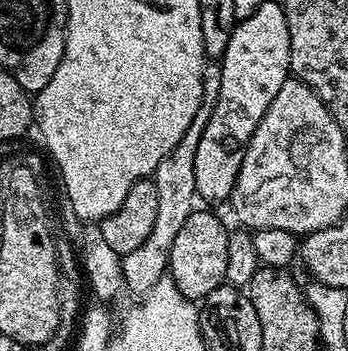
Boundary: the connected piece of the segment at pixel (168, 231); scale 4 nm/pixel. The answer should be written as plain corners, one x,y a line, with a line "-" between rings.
208,61
203,67
203,95
201,96
201,108
197,108
197,116
193,116
193,124
185,128
185,136
157,164
153,175
153,181
157,188
157,221
153,224
153,232
149,232
149,240
141,244
141,248
133,248
133,252
122,255
121,278
136,296
142,296
150,292
169,270
171,264
171,249
177,232
181,232
185,220
189,220
191,211
196,209
197,195
195,193
195,181
193,180
193,159
197,156
197,144
201,144
201,132
205,132
205,124
209,124
209,116
213,116
213,108
217,104
217,92
221,92
221,68
219,62

